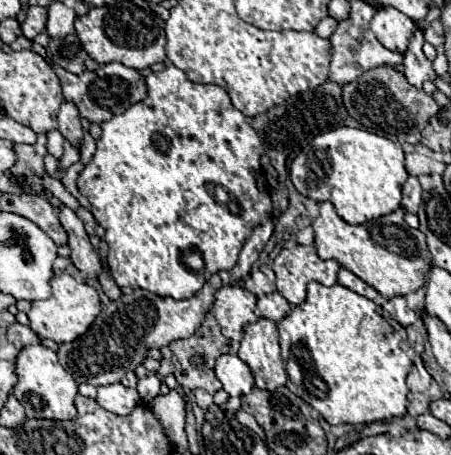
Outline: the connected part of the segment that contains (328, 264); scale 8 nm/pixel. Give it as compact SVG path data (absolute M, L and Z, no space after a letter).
M295 245L293 249L283 249L275 257L275 285L291 305L301 305L307 293L307 283L317 281L323 285L335 285L339 267L341 265L333 259L319 259L315 247Z

